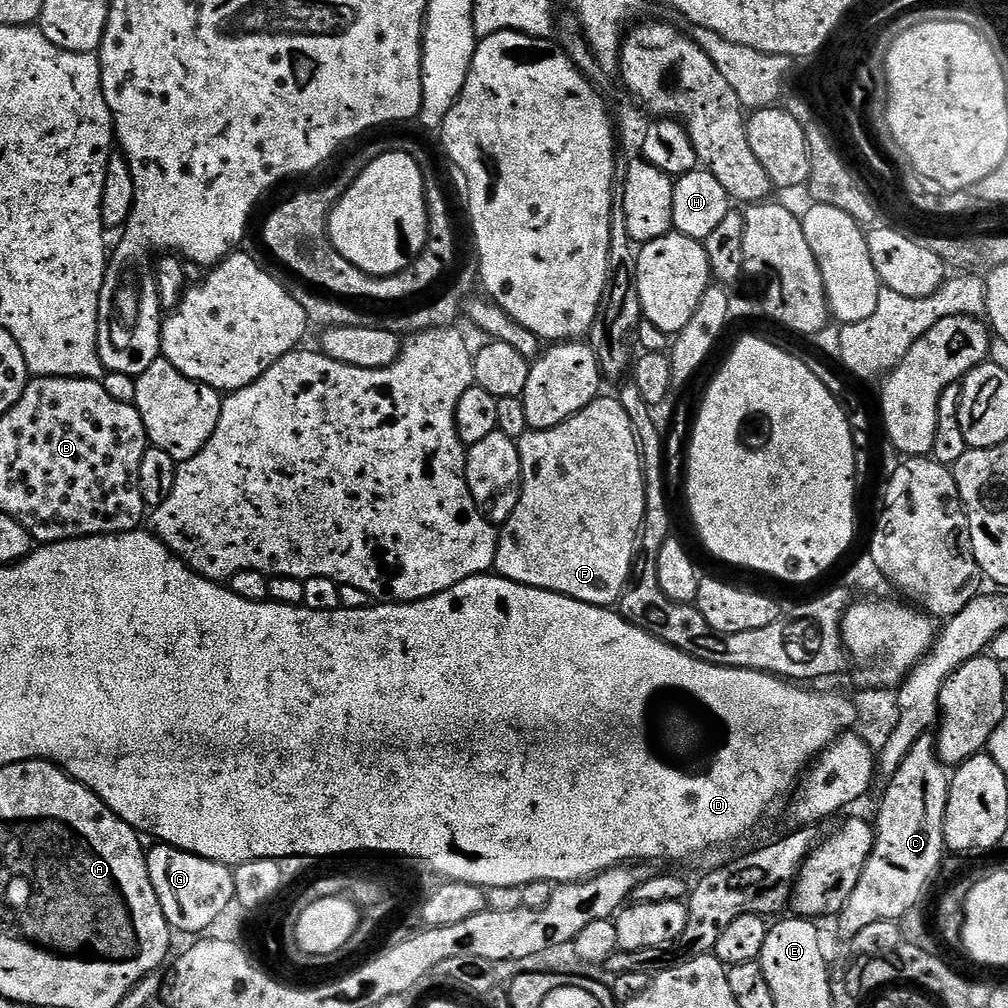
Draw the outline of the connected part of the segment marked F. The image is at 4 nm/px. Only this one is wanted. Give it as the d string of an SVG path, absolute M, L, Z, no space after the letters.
M615 395L593 398L585 408L579 409L568 419L553 428L528 430L518 440L520 450L520 482L518 495L503 521L496 537L496 563L494 572L504 576L510 582L518 582L522 586L530 586L547 592L557 592L563 596L574 598L578 602L593 604L599 608L615 605L624 593L638 555L638 541L644 527L644 511L646 510L646 490L644 489L644 466L640 459L640 448L636 441L635 430L630 422L630 415L622 408Z

